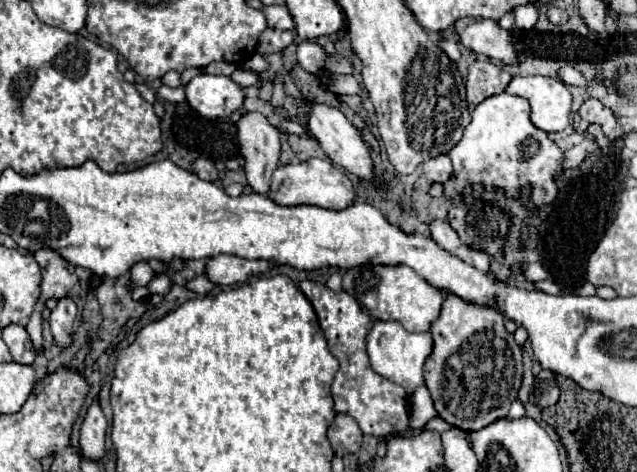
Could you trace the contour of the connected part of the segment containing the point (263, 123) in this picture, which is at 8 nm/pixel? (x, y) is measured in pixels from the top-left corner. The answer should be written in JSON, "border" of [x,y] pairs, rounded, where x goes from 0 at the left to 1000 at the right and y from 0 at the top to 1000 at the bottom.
{"border":[[[392,237],[374,254],[374,305],[386,339],[389,394],[402,411],[421,415],[427,364],[440,343],[440,275],[411,242]]]}

